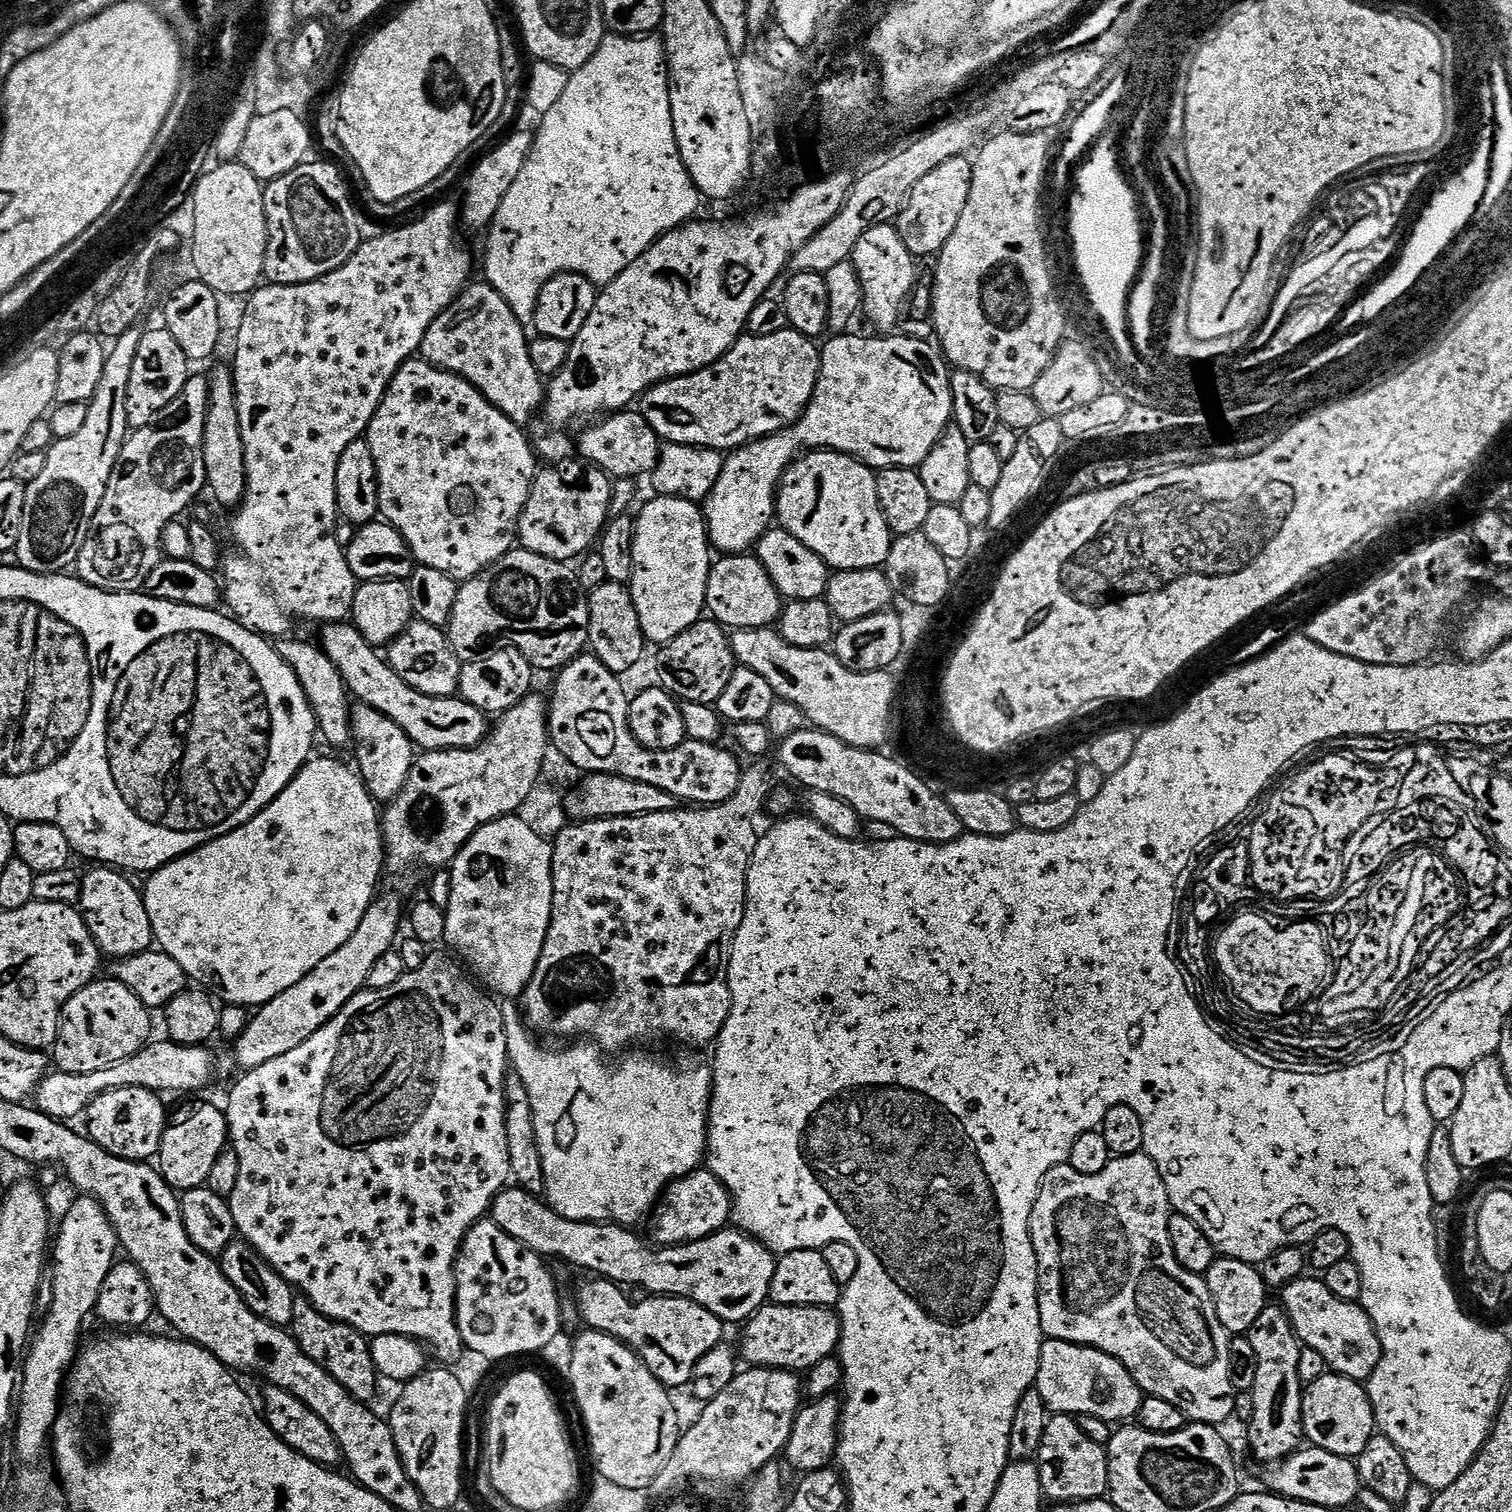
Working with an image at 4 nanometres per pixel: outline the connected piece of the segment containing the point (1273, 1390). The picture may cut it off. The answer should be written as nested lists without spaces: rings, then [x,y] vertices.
[[[1266,1306],[1258,1314],[1258,1322],[1247,1332],[1250,1345],[1257,1355],[1257,1378],[1251,1394],[1254,1400],[1253,1418],[1247,1425],[1246,1444],[1260,1460],[1279,1462],[1292,1455],[1305,1439],[1302,1422],[1302,1385],[1298,1378],[1298,1358],[1302,1347],[1283,1307]]]

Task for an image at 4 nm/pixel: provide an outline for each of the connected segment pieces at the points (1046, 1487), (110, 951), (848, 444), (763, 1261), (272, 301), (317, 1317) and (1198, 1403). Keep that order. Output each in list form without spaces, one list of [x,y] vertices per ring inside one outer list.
[[[1053,1415],[1042,1434],[1042,1446],[1034,1457],[1038,1474],[1041,1476],[1043,1495],[1056,1504],[1081,1504],[1087,1500],[1099,1500],[1108,1496],[1108,1449],[1094,1442],[1079,1429],[1071,1415]]]
[[[111,866],[93,868],[96,868],[93,872],[83,873],[78,911],[84,917],[101,953],[105,957],[124,960],[127,956],[137,956],[149,951],[153,947],[154,937],[141,889],[135,888],[123,871]]]
[[[836,334],[831,337],[833,340],[823,341],[825,344],[820,348],[818,382],[797,424],[772,436],[752,440],[724,456],[718,480],[702,501],[704,520],[708,523],[708,538],[717,553],[744,554],[755,549],[768,529],[773,527],[780,480],[801,456],[827,450],[854,456],[873,470],[919,469],[926,454],[934,450],[938,438],[942,438],[944,431],[953,423],[950,368],[935,343],[903,334],[876,334],[873,340],[852,335]]]
[[[519,1186],[505,1187],[503,1192],[498,1193],[496,1201],[492,1204],[490,1219],[502,1230],[506,1230],[510,1238],[522,1242],[532,1252],[537,1252],[541,1258],[557,1256],[558,1259],[565,1260],[576,1268],[585,1268],[593,1277],[611,1280],[619,1286],[637,1284],[638,1287],[645,1288],[644,1292],[648,1294],[690,1299],[698,1306],[705,1307],[728,1326],[743,1325],[751,1320],[759,1308],[769,1303],[770,1282],[774,1282],[777,1257],[761,1240],[749,1236],[747,1232],[725,1230],[715,1232],[714,1235],[701,1240],[695,1240],[692,1244],[655,1248],[647,1243],[644,1245],[632,1233],[635,1231],[629,1230],[625,1225],[594,1220],[571,1220],[560,1216],[541,1197],[532,1196],[525,1188]]]
[[[454,203],[454,204],[453,204],[453,205],[452,205],[452,204],[436,204],[436,205],[434,205],[434,206],[433,206],[433,208],[432,208],[432,209],[430,209],[430,210],[429,210],[429,212],[428,212],[428,213],[426,213],[426,214],[425,214],[425,216],[424,216],[424,220],[416,220],[416,221],[414,221],[414,222],[413,222],[413,224],[404,224],[404,225],[403,225],[403,224],[404,224],[404,223],[401,223],[401,224],[400,224],[400,225],[399,225],[399,226],[396,226],[396,227],[400,227],[400,226],[401,226],[401,228],[396,228],[396,229],[394,229],[394,230],[393,230],[393,232],[384,232],[384,233],[382,233],[382,234],[381,234],[381,236],[376,236],[376,237],[374,237],[374,238],[373,238],[373,240],[368,240],[368,239],[365,239],[365,240],[364,240],[364,241],[363,241],[363,243],[361,243],[361,245],[360,245],[360,249],[359,249],[359,250],[357,250],[357,252],[355,252],[355,254],[353,254],[353,255],[352,255],[352,256],[351,256],[351,258],[349,258],[349,260],[348,260],[348,261],[347,261],[347,262],[346,262],[346,263],[344,263],[344,264],[343,264],[343,265],[342,265],[342,266],[338,266],[338,270],[334,270],[334,271],[333,271],[333,272],[331,272],[331,273],[330,273],[330,274],[326,274],[326,275],[325,275],[325,276],[323,276],[323,277],[322,277],[322,278],[318,278],[318,279],[317,279],[317,280],[315,280],[315,281],[314,281],[314,282],[306,282],[306,283],[305,283],[305,284],[274,284],[274,283],[271,283],[271,282],[268,282],[268,283],[265,283],[265,284],[264,284],[264,285],[263,285],[263,286],[260,286],[260,287],[257,287],[257,289],[256,289],[256,291],[255,291],[255,292],[253,292],[253,293],[251,293],[251,295],[249,295],[249,296],[248,296],[248,297],[247,297],[247,300],[246,300],[246,303],[248,303],[248,305],[246,305],[246,306],[245,306],[245,308],[244,308],[244,317],[242,317],[242,318],[241,318],[241,320],[240,320],[240,329],[238,329],[238,330],[237,330],[237,332],[236,332],[236,364],[235,364],[235,363],[233,363],[233,364],[232,364],[232,365],[231,365],[231,369],[232,369],[232,377],[233,377],[233,378],[234,378],[234,384],[235,384],[235,386],[236,386],[236,405],[237,405],[237,406],[238,406],[238,422],[239,422],[239,423],[240,423],[240,425],[241,425],[241,426],[242,426],[242,446],[243,446],[243,447],[244,447],[244,449],[245,449],[245,450],[246,450],[246,478],[247,478],[247,479],[248,479],[248,485],[247,485],[247,486],[246,486],[246,490],[245,490],[245,491],[244,491],[244,501],[242,501],[242,502],[241,502],[241,504],[240,504],[240,505],[238,505],[238,511],[237,511],[237,512],[236,512],[236,513],[235,513],[235,515],[236,515],[236,514],[237,514],[237,516],[236,516],[236,517],[234,517],[234,518],[233,518],[233,520],[232,520],[232,536],[233,536],[233,538],[234,538],[234,539],[236,539],[236,544],[237,544],[237,546],[238,546],[238,547],[240,547],[240,548],[241,548],[241,550],[242,550],[242,551],[244,551],[244,556],[245,556],[245,558],[246,558],[246,559],[248,559],[248,560],[249,560],[249,562],[250,562],[250,563],[252,563],[252,564],[253,564],[253,566],[254,566],[254,567],[256,567],[256,572],[257,572],[257,574],[258,574],[258,575],[260,575],[260,576],[256,576],[256,577],[254,577],[254,578],[253,578],[253,580],[232,580],[232,581],[230,581],[230,582],[229,582],[229,584],[228,584],[228,588],[227,588],[227,584],[226,584],[226,587],[225,587],[225,588],[224,588],[224,589],[223,589],[223,592],[222,592],[222,600],[223,600],[223,603],[224,603],[224,604],[225,604],[225,605],[226,605],[226,604],[227,604],[227,603],[228,603],[228,608],[229,608],[229,609],[228,609],[228,608],[227,608],[227,611],[228,611],[228,612],[229,612],[229,613],[231,613],[231,615],[232,615],[232,616],[233,616],[233,617],[235,617],[235,619],[237,619],[237,620],[239,620],[239,621],[241,621],[241,622],[243,622],[243,623],[244,623],[244,624],[245,624],[245,625],[247,625],[247,627],[249,627],[249,628],[251,628],[251,629],[252,629],[252,631],[254,631],[254,632],[258,632],[258,633],[260,633],[260,635],[261,635],[261,636],[263,636],[263,637],[265,637],[265,638],[284,638],[284,637],[287,637],[287,636],[288,636],[288,635],[289,635],[289,633],[291,633],[291,632],[288,632],[288,631],[290,631],[290,630],[291,630],[291,628],[292,628],[292,619],[294,619],[294,618],[295,618],[295,616],[297,616],[297,618],[298,618],[298,619],[300,619],[300,620],[313,620],[313,622],[314,622],[314,623],[316,623],[316,626],[323,626],[323,625],[325,625],[325,624],[339,624],[339,623],[341,623],[341,622],[344,622],[344,621],[347,621],[347,620],[348,620],[348,619],[349,619],[349,617],[351,617],[351,615],[352,615],[352,603],[353,603],[353,602],[354,602],[354,594],[355,594],[355,593],[356,593],[356,589],[357,589],[357,587],[358,587],[358,581],[357,581],[357,578],[356,578],[356,575],[355,575],[355,574],[353,574],[353,572],[352,572],[352,571],[351,571],[351,570],[350,570],[350,566],[349,566],[349,565],[348,565],[348,553],[347,553],[347,551],[346,551],[346,549],[344,549],[344,548],[343,548],[343,547],[342,547],[342,546],[338,546],[338,538],[337,538],[337,537],[336,537],[336,521],[337,521],[337,519],[338,519],[338,513],[337,513],[337,510],[336,510],[336,471],[337,471],[337,470],[338,470],[338,458],[342,458],[342,450],[346,450],[346,446],[350,446],[350,442],[354,442],[354,441],[355,441],[355,440],[358,440],[358,439],[361,439],[361,437],[363,437],[363,436],[364,436],[364,435],[365,435],[365,433],[367,433],[367,431],[368,431],[368,423],[370,423],[370,422],[371,422],[371,421],[372,421],[372,419],[373,419],[373,418],[374,418],[374,414],[375,414],[375,413],[376,413],[376,411],[377,411],[377,410],[378,410],[378,406],[379,406],[379,405],[380,405],[380,403],[381,403],[381,402],[382,402],[382,398],[383,398],[383,397],[384,397],[384,395],[385,395],[385,394],[386,394],[386,390],[387,390],[387,389],[388,389],[388,387],[389,387],[389,386],[390,386],[390,382],[391,382],[391,381],[392,381],[392,379],[393,379],[393,378],[394,378],[394,374],[398,374],[398,370],[399,370],[399,369],[400,369],[400,368],[401,368],[401,366],[403,366],[403,365],[404,365],[404,364],[405,364],[405,362],[406,362],[406,361],[407,361],[407,360],[410,360],[410,359],[413,359],[413,357],[415,357],[415,356],[416,356],[416,355],[417,355],[417,353],[419,353],[419,350],[420,350],[420,343],[421,343],[421,342],[422,342],[422,338],[423,338],[423,337],[424,337],[424,335],[425,335],[425,334],[426,334],[426,330],[430,330],[430,326],[431,326],[431,325],[432,325],[432,323],[433,323],[433,322],[434,322],[434,318],[438,318],[438,314],[442,314],[442,310],[446,310],[446,309],[447,309],[447,308],[448,308],[448,307],[449,307],[449,306],[450,306],[450,305],[452,305],[452,303],[454,303],[454,302],[455,302],[455,300],[456,300],[456,299],[457,299],[457,298],[459,298],[459,297],[460,297],[460,294],[461,294],[461,292],[463,292],[463,291],[464,291],[464,289],[465,289],[465,288],[467,288],[467,287],[468,287],[468,285],[469,285],[469,283],[470,283],[470,277],[468,277],[468,275],[470,275],[470,274],[471,274],[471,272],[472,272],[472,256],[471,256],[471,254],[470,254],[470,253],[468,253],[468,252],[467,252],[467,250],[466,250],[466,249],[464,249],[464,248],[463,248],[463,246],[462,246],[462,245],[460,245],[460,244],[459,244],[459,242],[458,242],[458,241],[456,241],[456,228],[457,228],[457,229],[458,229],[458,208],[457,208],[457,205],[456,205],[456,204],[455,204],[455,203]]]
[[[307,1298],[294,1300],[290,1331],[300,1349],[318,1362],[318,1366],[322,1366],[322,1370],[326,1370],[326,1374],[338,1381],[355,1400],[371,1401],[371,1396],[376,1392],[378,1373],[372,1361],[369,1341],[363,1332],[356,1332],[349,1324],[340,1324],[322,1314]]]
[[[1143,1152],[1118,1156],[1108,1163],[1102,1174],[1078,1174],[1067,1164],[1059,1164],[1046,1174],[1040,1187],[1038,1198],[1032,1211],[1032,1241],[1034,1254],[1038,1258],[1038,1314],[1045,1337],[1049,1340],[1064,1340],[1066,1343],[1083,1344],[1112,1355],[1129,1371],[1134,1382],[1144,1394],[1166,1398],[1166,1402],[1174,1402],[1178,1410],[1189,1421],[1197,1424],[1220,1426],[1233,1417],[1236,1392],[1230,1384],[1229,1359],[1231,1346],[1230,1333],[1218,1322],[1218,1314],[1214,1310],[1214,1302],[1210,1298],[1208,1282],[1204,1276],[1195,1276],[1188,1272],[1174,1258],[1174,1246],[1170,1246],[1170,1226],[1168,1218],[1170,1205],[1166,1186],[1162,1182],[1162,1174],[1158,1174],[1158,1166]]]

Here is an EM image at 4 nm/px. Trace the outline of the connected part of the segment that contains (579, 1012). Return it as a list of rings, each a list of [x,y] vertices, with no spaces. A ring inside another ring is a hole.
[[[752,772],[752,776],[742,776],[740,783],[748,788],[748,796],[744,796],[744,804],[732,804],[732,808],[718,804],[709,808],[696,806],[688,810],[692,812],[673,810],[645,816],[611,816],[608,820],[572,822],[557,834],[552,844],[552,921],[538,958],[538,966],[522,997],[522,1016],[533,1033],[576,1036],[572,1038],[600,1036],[599,1047],[608,1054],[623,1053],[633,1046],[643,1045],[640,1044],[643,1040],[660,1040],[663,1036],[673,1036],[684,1044],[711,1045],[720,1035],[732,1009],[728,985],[732,938],[744,917],[744,904],[748,900],[748,867],[758,839],[757,825],[753,821],[741,819],[744,812],[740,812],[740,808],[756,808],[756,800],[764,796],[764,788],[760,788],[760,784],[764,784],[764,776],[760,776],[760,772]]]

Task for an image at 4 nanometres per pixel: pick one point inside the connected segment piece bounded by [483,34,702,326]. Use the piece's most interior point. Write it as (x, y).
(604, 179)

